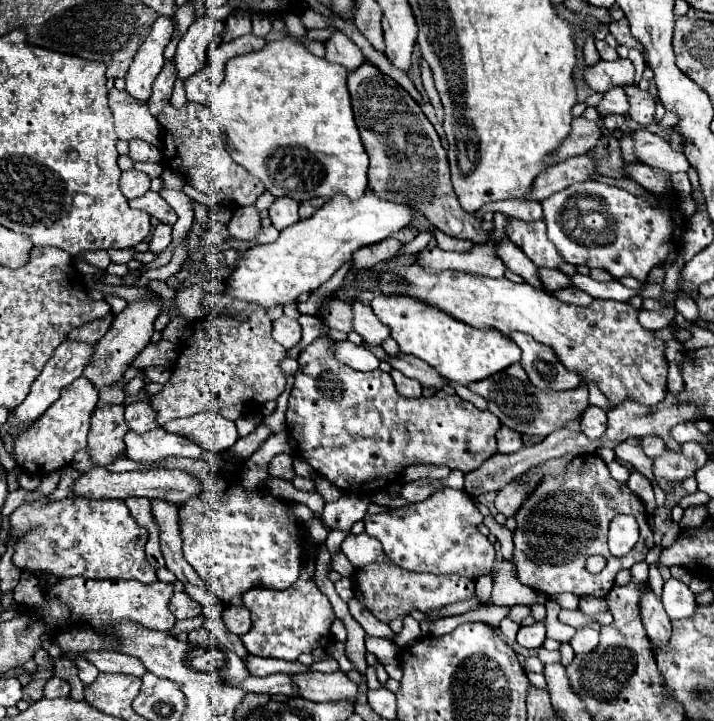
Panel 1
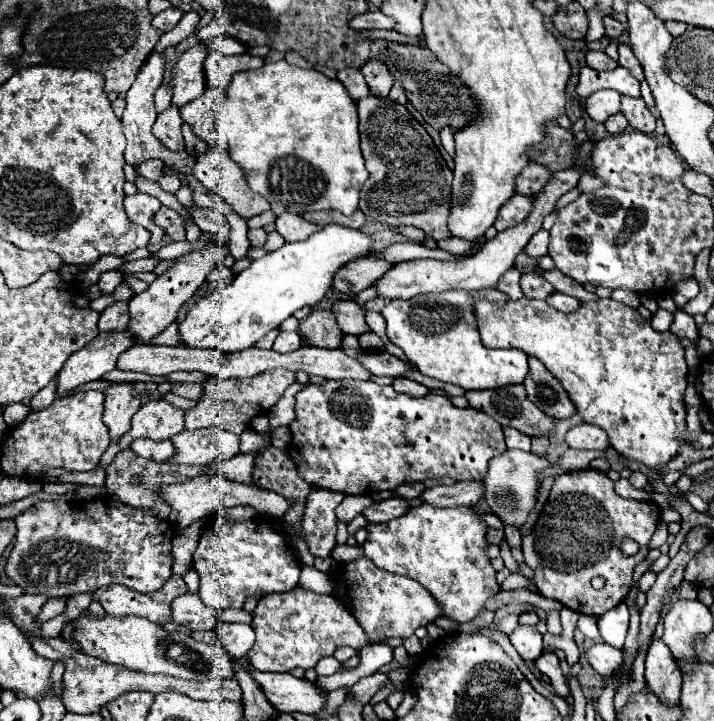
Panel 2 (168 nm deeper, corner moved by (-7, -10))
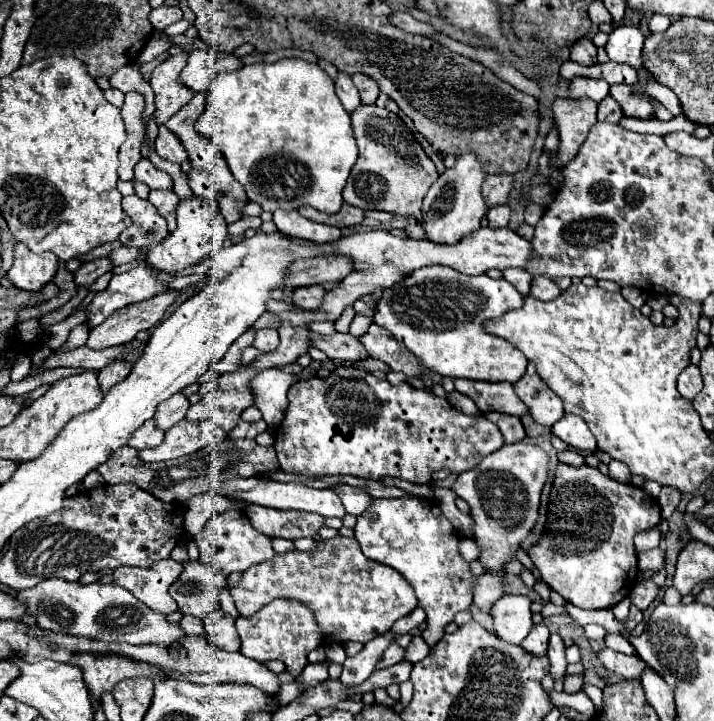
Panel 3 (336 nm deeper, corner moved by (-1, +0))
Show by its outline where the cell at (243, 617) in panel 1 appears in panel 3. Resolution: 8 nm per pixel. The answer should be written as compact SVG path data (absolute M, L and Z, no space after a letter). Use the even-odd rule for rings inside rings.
M221 608L207 614L207 618L203 620L203 626L205 626L207 640L215 648L227 650L227 652L237 652L239 650L241 642L239 642L237 630L235 630L235 620L229 614L225 614Z

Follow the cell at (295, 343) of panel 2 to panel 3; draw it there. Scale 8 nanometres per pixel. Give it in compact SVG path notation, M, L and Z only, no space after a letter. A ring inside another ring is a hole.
M263 328L263 330L257 330L255 332L255 342L253 346L257 350L263 350L263 352L273 352L279 344L279 334L275 328Z

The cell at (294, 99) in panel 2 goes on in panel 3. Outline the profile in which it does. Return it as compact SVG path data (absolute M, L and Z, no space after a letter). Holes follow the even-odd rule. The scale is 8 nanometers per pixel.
M283 58L275 64L251 64L237 72L215 76L205 92L205 112L195 122L195 130L223 152L231 174L245 186L249 202L259 204L263 210L297 210L303 204L327 214L341 210L341 192L357 162L357 144L351 132L351 118L335 94L333 80L317 64L301 58Z

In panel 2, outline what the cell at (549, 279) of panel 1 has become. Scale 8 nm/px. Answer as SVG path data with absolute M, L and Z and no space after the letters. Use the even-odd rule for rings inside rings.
M535 270L525 272L521 276L521 288L527 298L537 298L537 300L545 300L555 292L555 288L541 276L541 272L535 272Z

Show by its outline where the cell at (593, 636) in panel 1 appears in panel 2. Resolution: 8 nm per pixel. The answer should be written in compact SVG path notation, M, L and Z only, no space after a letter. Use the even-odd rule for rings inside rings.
M595 642L589 650L587 650L587 660L589 664L603 676L611 674L623 660L623 654L619 648L609 646L607 642Z

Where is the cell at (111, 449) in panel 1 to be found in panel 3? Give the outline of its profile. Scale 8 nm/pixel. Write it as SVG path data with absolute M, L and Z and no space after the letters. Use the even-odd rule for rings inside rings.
M127 358L109 362L103 370L99 370L99 386L103 392L109 392L111 386L115 386L117 382L121 382L129 372L131 372L131 362Z

